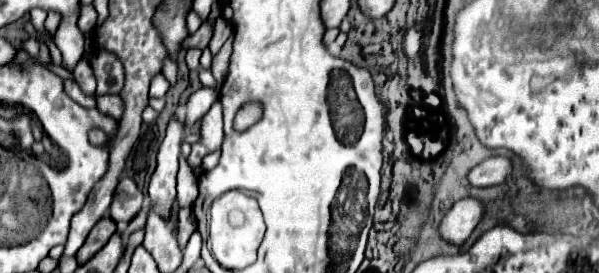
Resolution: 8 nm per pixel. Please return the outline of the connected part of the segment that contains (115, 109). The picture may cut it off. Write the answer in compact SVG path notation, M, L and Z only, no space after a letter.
M105 94L105 96L97 96L97 110L101 114L107 114L111 118L121 118L121 110L123 110L123 100L119 96L113 94Z

